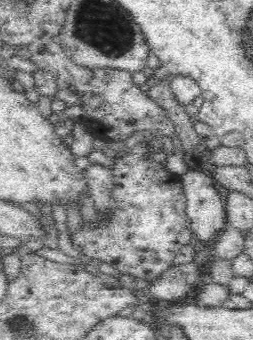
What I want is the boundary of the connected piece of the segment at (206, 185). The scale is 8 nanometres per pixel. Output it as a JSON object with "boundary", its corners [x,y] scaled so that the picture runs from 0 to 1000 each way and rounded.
{"boundary":[[[771,494],[719,515],[735,624],[767,668],[767,700],[842,718],[846,694],[893,656],[885,594],[846,556],[830,500]]]}

